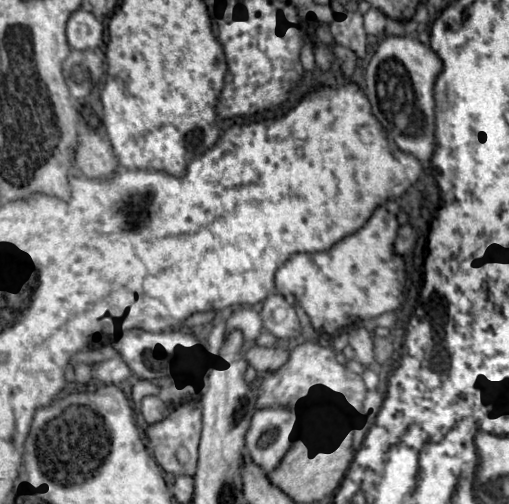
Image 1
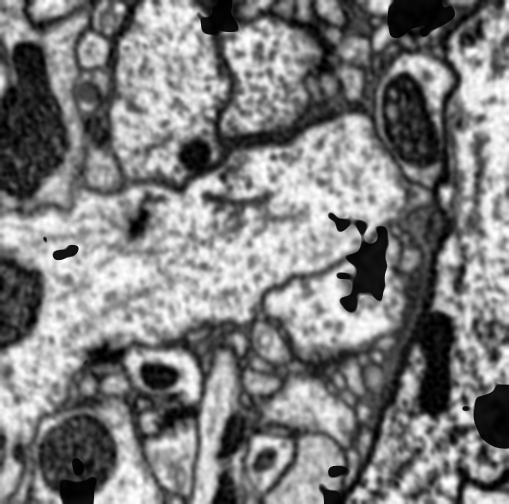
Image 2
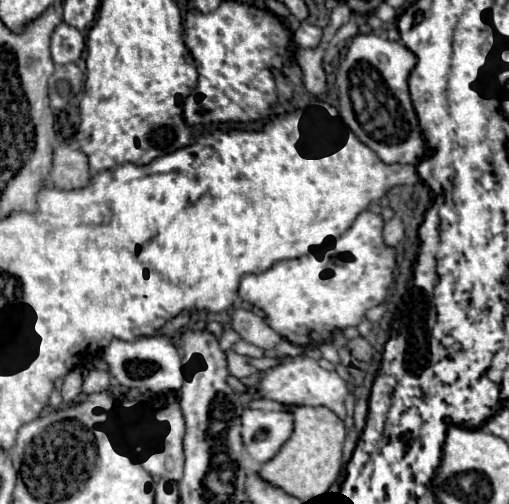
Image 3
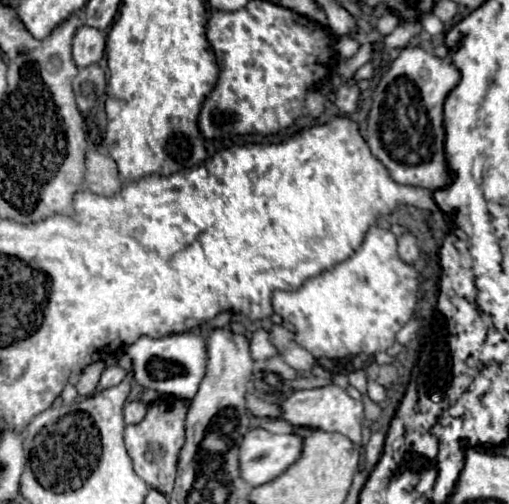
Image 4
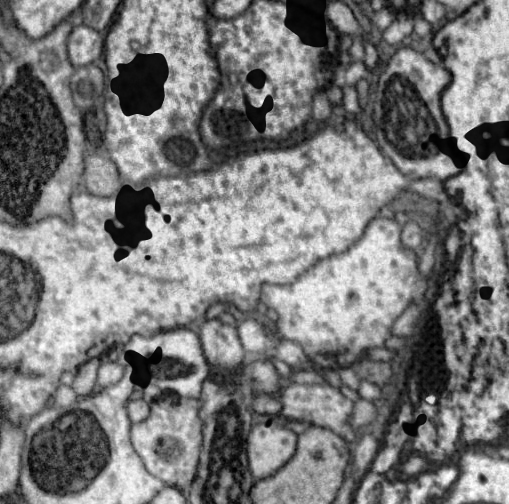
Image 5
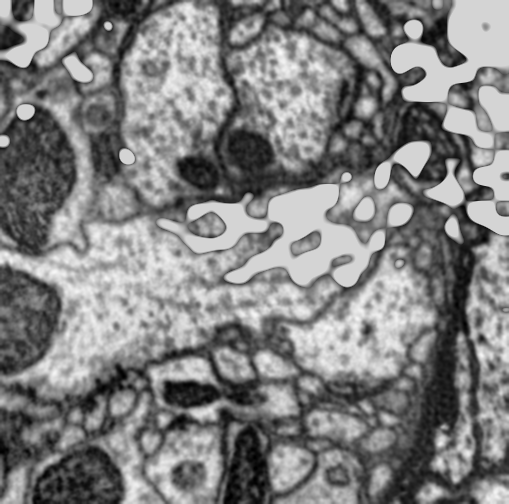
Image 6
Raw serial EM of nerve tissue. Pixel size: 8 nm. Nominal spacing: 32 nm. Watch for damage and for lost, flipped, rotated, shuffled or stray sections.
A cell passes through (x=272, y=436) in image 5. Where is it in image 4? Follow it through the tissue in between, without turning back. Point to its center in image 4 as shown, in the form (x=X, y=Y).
(x=269, y=453)

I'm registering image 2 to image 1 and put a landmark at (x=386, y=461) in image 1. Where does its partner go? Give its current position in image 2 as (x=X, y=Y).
(x=377, y=501)

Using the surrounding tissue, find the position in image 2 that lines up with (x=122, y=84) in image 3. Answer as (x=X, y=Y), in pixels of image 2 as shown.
(x=151, y=94)

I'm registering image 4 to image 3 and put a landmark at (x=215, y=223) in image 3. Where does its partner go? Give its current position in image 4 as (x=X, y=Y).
(x=237, y=241)

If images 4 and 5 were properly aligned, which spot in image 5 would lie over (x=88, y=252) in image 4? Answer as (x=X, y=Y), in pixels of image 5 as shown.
(x=80, y=251)

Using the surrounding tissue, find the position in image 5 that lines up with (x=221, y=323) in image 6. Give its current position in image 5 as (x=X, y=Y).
(x=210, y=294)

